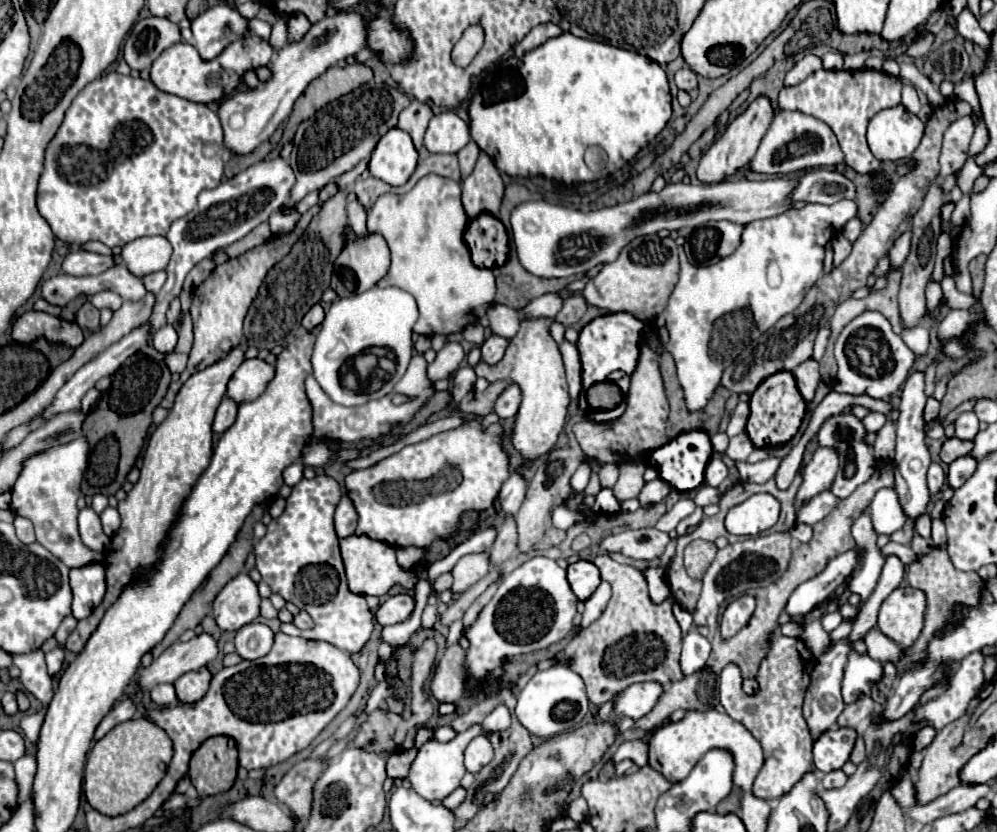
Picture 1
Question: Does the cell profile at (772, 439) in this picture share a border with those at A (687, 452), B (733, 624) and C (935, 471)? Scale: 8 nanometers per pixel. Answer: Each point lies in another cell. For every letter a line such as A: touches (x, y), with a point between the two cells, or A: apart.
A: apart
B: apart
C: apart

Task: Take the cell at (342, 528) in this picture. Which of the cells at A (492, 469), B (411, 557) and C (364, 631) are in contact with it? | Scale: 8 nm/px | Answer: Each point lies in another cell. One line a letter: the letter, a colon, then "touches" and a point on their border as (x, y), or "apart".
A: touches (354, 508)
B: apart
C: touches (333, 517)

